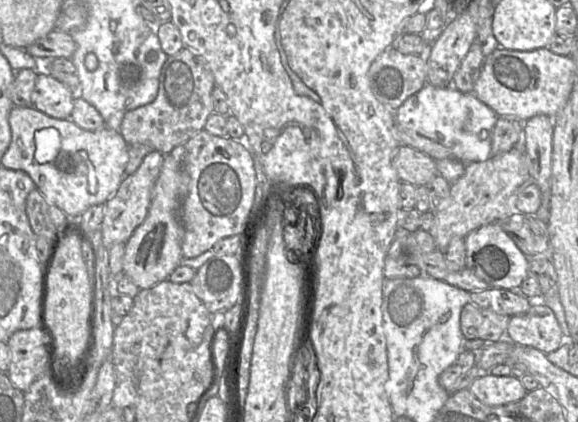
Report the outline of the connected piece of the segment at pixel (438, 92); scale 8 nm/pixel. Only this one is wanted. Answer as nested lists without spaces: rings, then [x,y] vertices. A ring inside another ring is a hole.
[[[428,82],[395,111],[397,126],[445,146],[451,150],[453,158],[465,164],[484,162],[492,156],[493,129],[498,118],[499,116],[473,93],[463,93],[454,87],[437,87]],[[482,130],[489,131],[485,140],[479,139]]]

